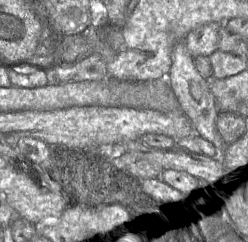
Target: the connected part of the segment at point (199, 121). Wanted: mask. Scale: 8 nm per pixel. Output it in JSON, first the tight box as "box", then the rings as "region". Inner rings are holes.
{"box":[168,42,227,152],"region":[[[177,42],[172,49],[172,64],[168,74],[168,81],[180,104],[180,109],[190,120],[196,134],[211,142],[217,152],[223,152],[227,144],[223,141],[217,129],[219,114],[215,98],[210,90],[209,81],[197,71],[194,58],[188,52],[185,42]]]}

